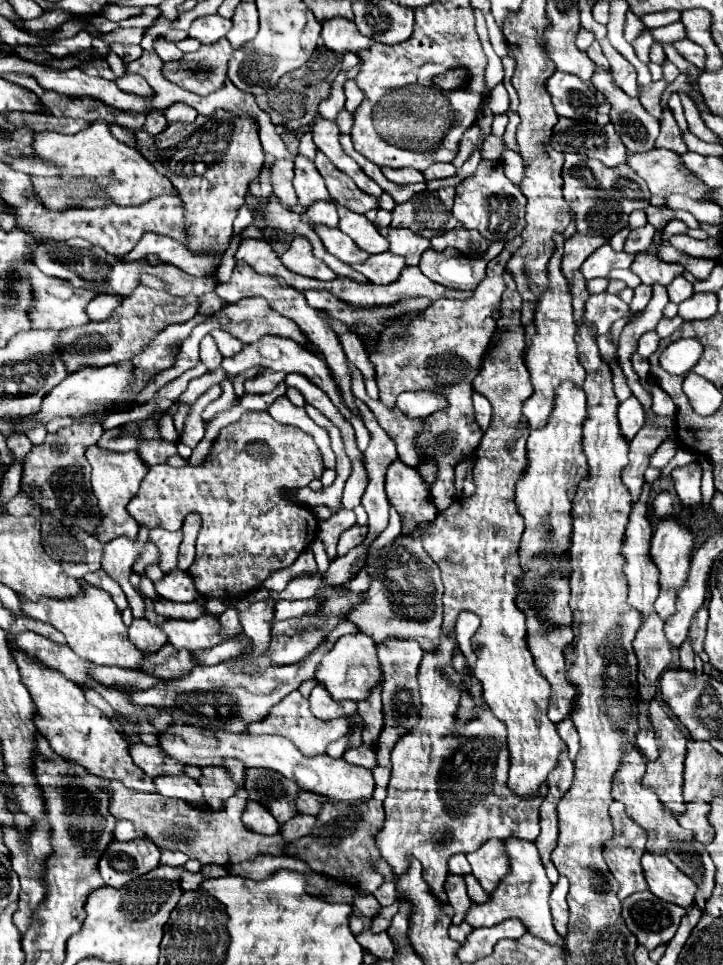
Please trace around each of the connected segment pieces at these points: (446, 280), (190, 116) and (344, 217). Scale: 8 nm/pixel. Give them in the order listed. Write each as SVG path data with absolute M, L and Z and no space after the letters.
M493 242L481 256L469 258L463 256L455 248L447 248L443 252L427 250L421 256L419 270L427 274L433 282L455 288L455 290L475 290L477 284L485 278L487 262L501 254L505 242Z
M173 104L163 110L163 116L167 122L191 122L197 118L197 112L187 104Z
M337 204L339 212L339 230L345 232L361 250L367 254L387 252L387 240L377 232L373 222L369 222L363 214L355 214L341 204Z

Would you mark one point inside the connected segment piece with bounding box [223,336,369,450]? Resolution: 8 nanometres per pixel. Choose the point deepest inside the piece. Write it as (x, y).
(273, 352)

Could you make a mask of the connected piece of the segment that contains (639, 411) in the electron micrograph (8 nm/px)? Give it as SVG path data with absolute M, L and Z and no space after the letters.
M631 396L629 400L619 404L619 424L621 424L621 432L627 440L631 440L635 436L635 432L643 426L643 406L639 404L639 400L635 396Z

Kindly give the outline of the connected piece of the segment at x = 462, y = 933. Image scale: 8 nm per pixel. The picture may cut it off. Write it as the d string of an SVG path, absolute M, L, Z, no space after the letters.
M463 922L463 924L459 924L459 926L451 926L451 928L449 928L449 936L451 936L455 942L463 944L463 940L467 938L467 934L469 934L471 930L473 930L473 928L471 928L467 922Z

